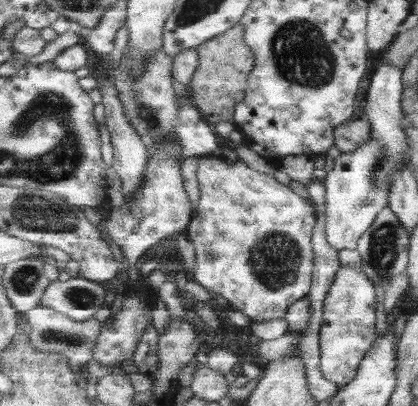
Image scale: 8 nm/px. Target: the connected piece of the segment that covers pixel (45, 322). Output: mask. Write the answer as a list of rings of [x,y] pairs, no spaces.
[[[42,306],[27,311],[25,317],[32,345],[39,351],[66,355],[78,379],[85,378],[85,364],[94,359],[94,347],[102,332],[102,322],[96,318],[77,321],[51,307]]]

